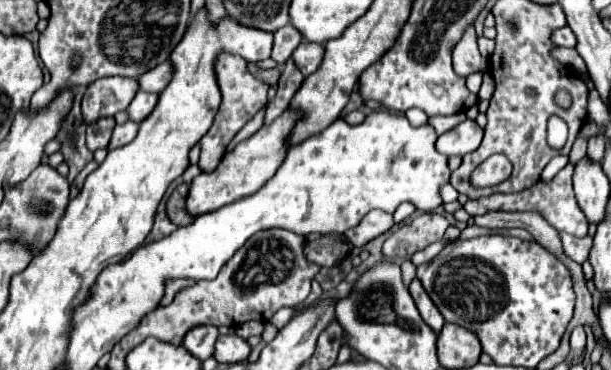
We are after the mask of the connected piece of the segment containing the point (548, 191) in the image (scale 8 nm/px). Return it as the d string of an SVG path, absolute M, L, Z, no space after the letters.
M566 164L564 170L560 170L550 182L538 180L534 182L530 188L524 188L522 192L514 192L514 194L502 194L496 192L492 196L482 196L478 200L468 200L464 204L464 210L470 216L478 216L478 214L486 214L490 210L504 210L504 212L538 212L544 216L544 220L554 226L558 232L566 232L572 236L586 236L588 234L588 220L584 216L584 212L578 208L578 202L574 200L574 192L572 192L572 170L574 164Z

